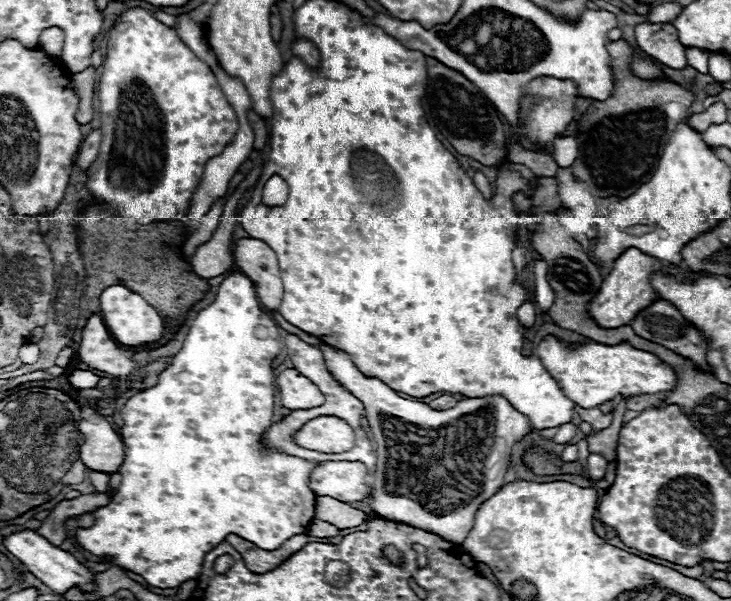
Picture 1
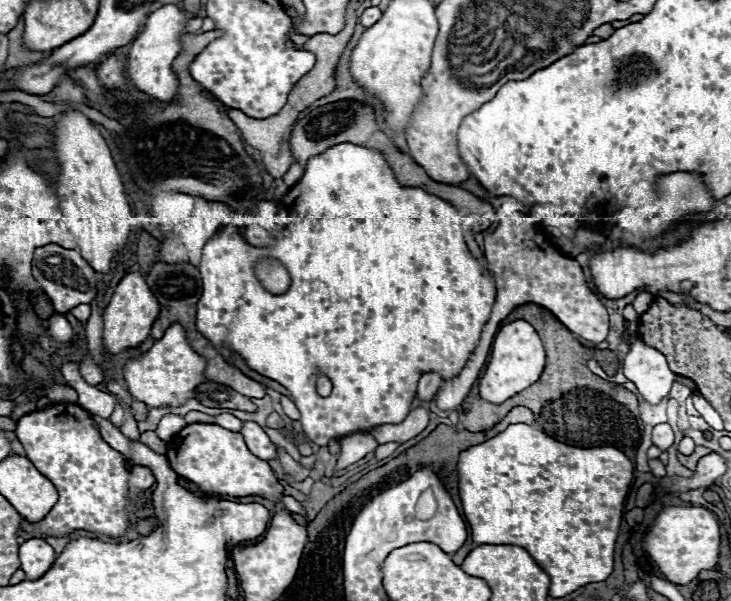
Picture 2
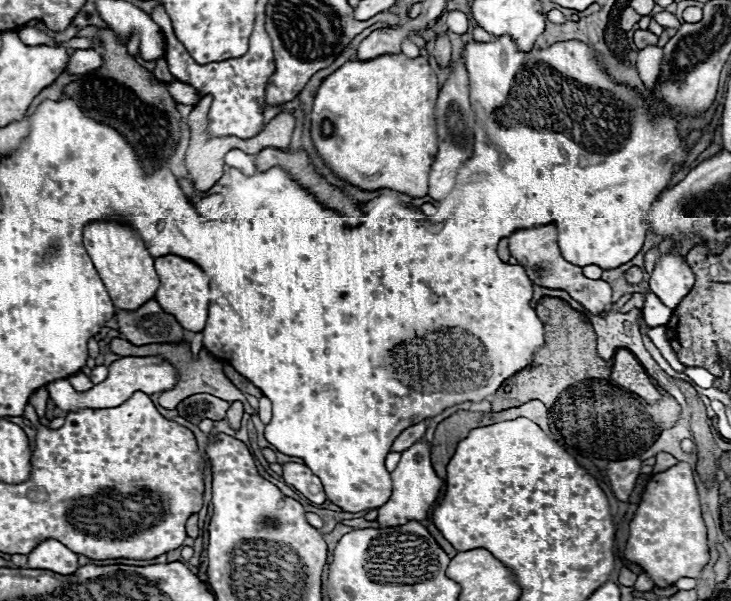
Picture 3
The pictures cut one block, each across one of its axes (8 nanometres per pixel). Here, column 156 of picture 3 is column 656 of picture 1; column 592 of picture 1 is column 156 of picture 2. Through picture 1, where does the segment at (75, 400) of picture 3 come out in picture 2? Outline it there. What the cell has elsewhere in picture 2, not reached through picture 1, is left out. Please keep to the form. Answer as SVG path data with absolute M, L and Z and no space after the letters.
M174 324L148 352L136 358L130 358L124 364L124 380L134 400L144 402L150 408L180 406L188 400L186 396L194 392L194 388L206 380L204 368L206 368L206 360L188 346L184 328Z

